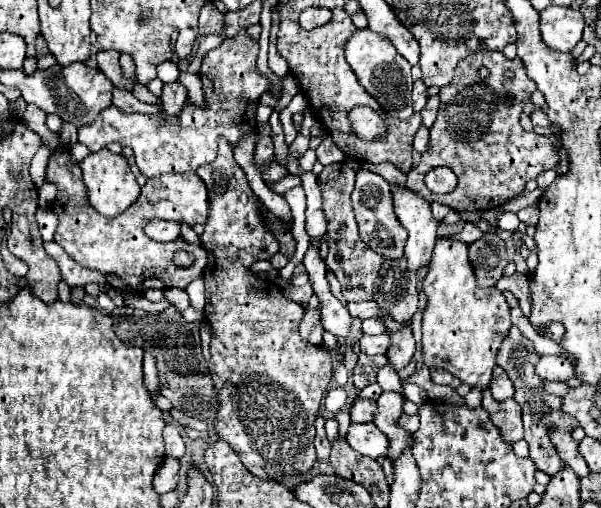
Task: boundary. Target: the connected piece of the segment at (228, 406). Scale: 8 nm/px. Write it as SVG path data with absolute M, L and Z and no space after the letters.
M220 138L216 160L212 164L200 166L196 174L200 174L204 180L212 202L212 212L204 224L206 230L200 238L208 250L208 266L204 272L208 300L204 318L208 318L214 328L210 342L210 374L218 388L220 400L216 418L218 436L224 438L238 452L246 468L262 480L308 472L316 462L316 452L312 448L314 420L332 380L330 352L326 352L322 346L302 342L298 324L304 308L300 304L282 298L279 287L273 282L260 282L254 274L248 272L252 262L272 258L278 252L278 240L262 226L262 218L256 212L258 198L250 190L240 166L234 162L232 144L226 138Z

